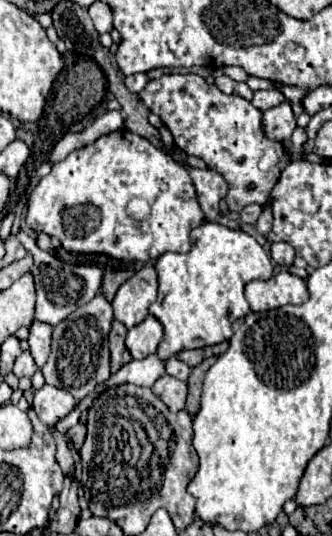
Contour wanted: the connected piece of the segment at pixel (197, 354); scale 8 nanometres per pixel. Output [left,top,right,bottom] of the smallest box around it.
[176,343,228,367]

